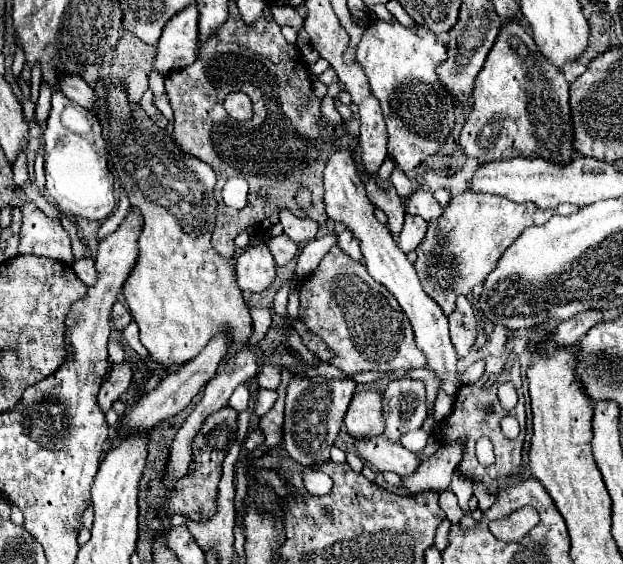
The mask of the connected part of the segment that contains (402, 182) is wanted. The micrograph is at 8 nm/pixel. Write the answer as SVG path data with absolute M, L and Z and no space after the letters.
M394 167L392 175L390 175L390 181L392 181L394 189L400 193L400 197L402 197L402 195L406 197L406 195L410 195L410 193L412 193L412 183L410 183L410 179L404 175L404 171L402 171L402 169Z

